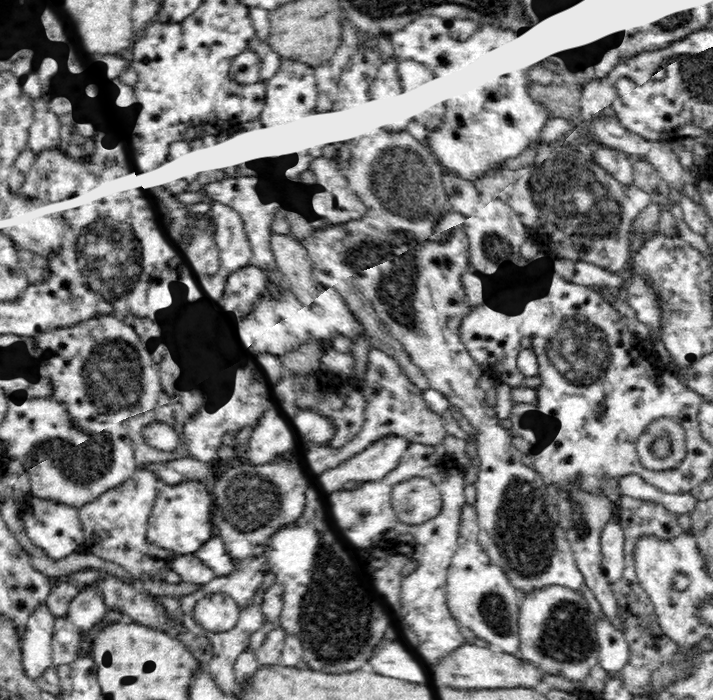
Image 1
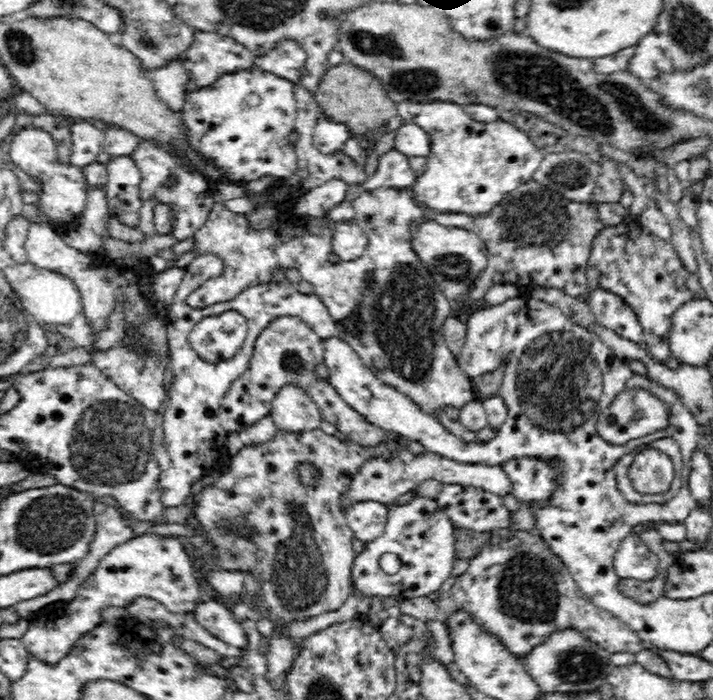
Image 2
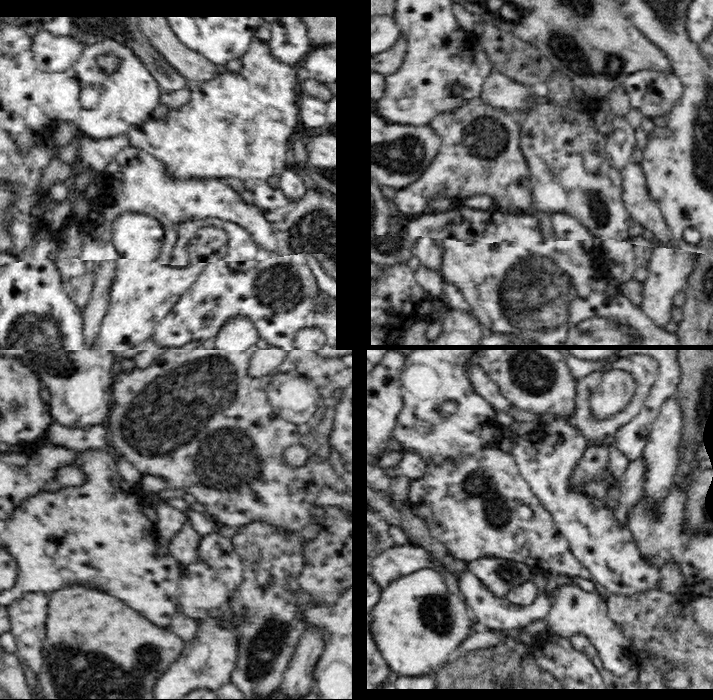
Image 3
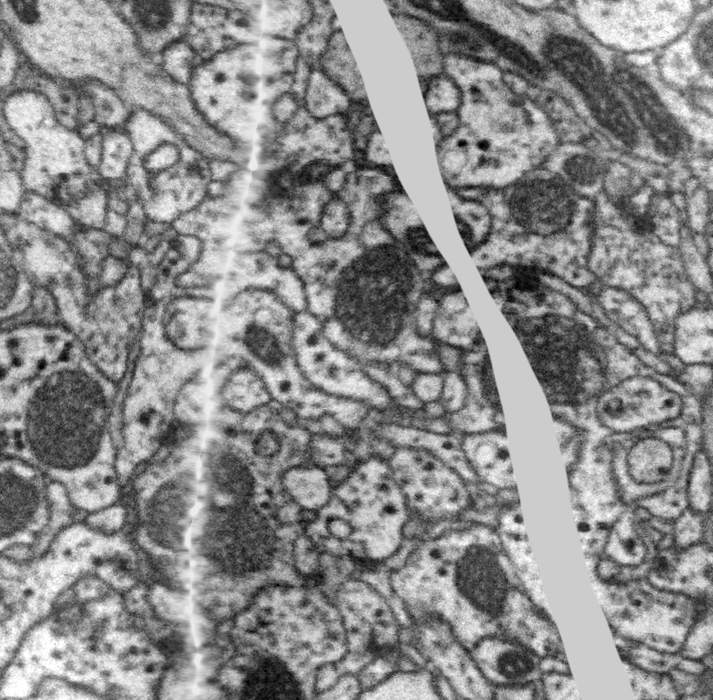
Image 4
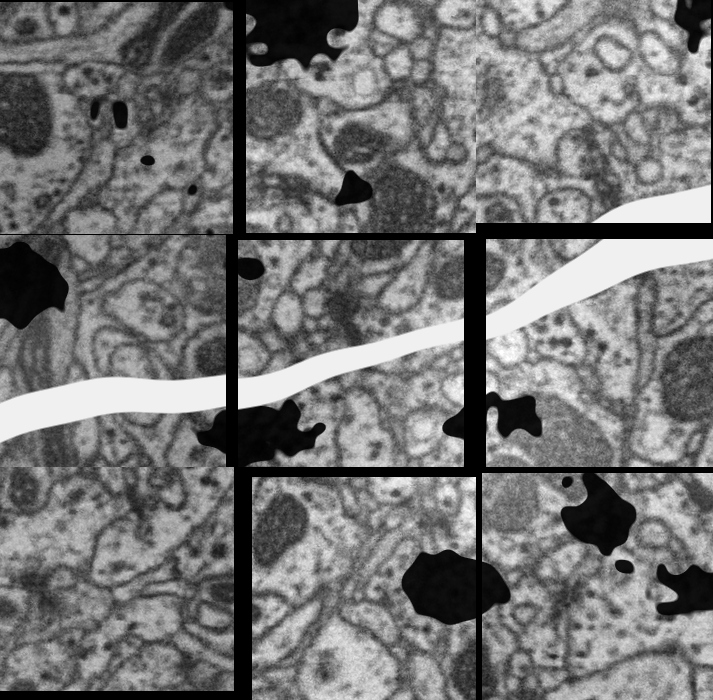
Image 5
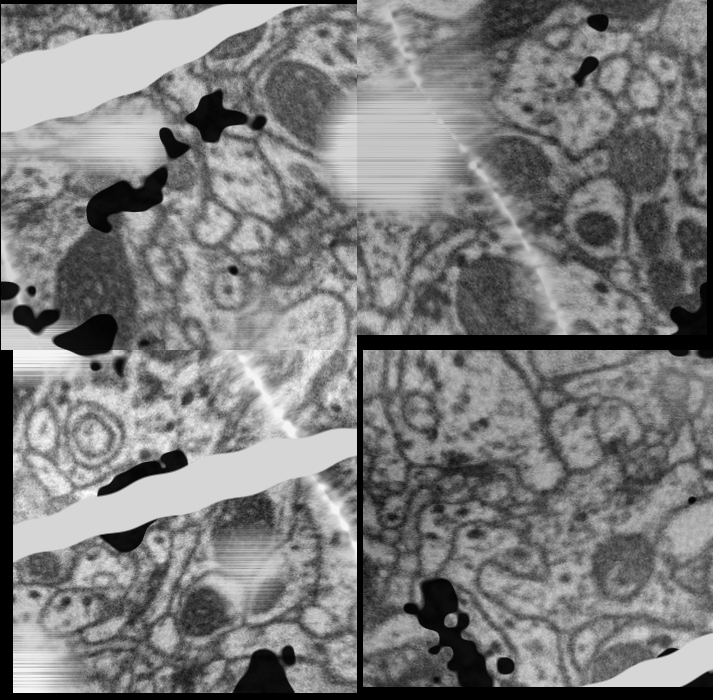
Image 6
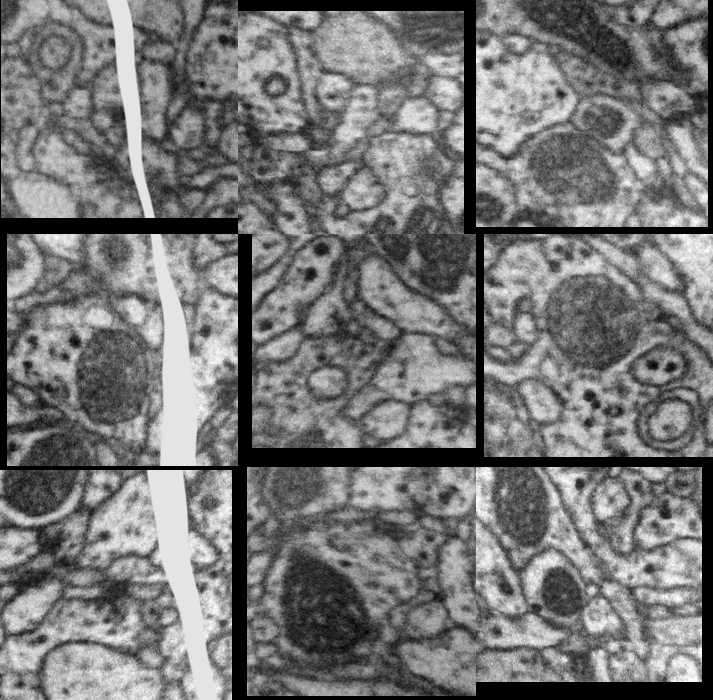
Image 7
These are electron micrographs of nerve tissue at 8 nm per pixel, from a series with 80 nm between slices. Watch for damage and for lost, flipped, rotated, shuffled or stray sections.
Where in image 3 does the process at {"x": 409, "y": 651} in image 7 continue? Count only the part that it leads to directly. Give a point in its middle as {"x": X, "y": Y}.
{"x": 420, "y": 624}

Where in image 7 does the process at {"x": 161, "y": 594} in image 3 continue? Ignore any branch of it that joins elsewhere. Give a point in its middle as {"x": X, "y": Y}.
{"x": 114, "y": 619}

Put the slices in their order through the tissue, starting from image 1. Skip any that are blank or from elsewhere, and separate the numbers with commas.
1, 6, 7, 2, 4, 5, 3

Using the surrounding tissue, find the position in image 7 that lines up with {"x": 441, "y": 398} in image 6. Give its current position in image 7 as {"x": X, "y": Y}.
{"x": 253, "y": 73}

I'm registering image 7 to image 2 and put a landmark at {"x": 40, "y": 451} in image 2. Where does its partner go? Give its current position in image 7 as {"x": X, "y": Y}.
{"x": 48, "y": 385}

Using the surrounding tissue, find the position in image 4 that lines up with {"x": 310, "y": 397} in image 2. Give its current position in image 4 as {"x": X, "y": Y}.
{"x": 265, "y": 372}

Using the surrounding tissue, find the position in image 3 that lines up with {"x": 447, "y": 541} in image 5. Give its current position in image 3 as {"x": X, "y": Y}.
{"x": 295, "y": 502}

